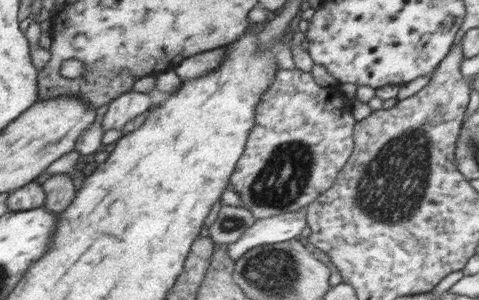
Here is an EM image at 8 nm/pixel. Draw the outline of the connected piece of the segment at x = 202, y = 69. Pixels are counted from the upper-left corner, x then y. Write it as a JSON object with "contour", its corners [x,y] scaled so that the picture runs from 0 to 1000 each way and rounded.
{"contour":[[[468,160],[443,163],[438,173],[390,190],[374,213],[363,217],[361,227],[382,273],[409,263],[438,243],[445,230],[453,230],[466,207],[470,180],[472,163]]]}

